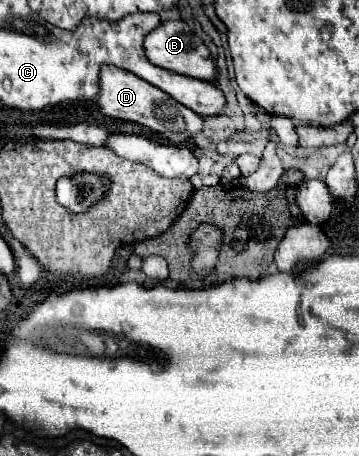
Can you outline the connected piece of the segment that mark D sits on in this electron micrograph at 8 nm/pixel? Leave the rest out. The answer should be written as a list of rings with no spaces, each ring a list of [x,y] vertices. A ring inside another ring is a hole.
[[[102,66],[102,70],[100,70],[98,104],[106,116],[142,124],[142,126],[162,134],[164,138],[168,138],[174,144],[186,142],[190,136],[194,136],[196,132],[202,132],[202,128],[204,128],[204,116],[182,106],[180,102],[176,102],[172,96],[168,96],[160,88],[152,86],[150,82],[146,82],[134,74],[128,74],[126,70],[116,68],[116,66]]]

